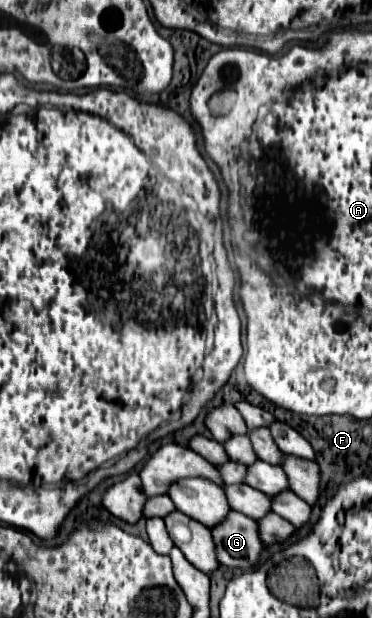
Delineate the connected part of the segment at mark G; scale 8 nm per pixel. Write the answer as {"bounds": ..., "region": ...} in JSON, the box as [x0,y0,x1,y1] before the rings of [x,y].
{"bounds":[212,512,262,568],"region":[[[230,512],[220,524],[212,528],[216,558],[228,568],[254,568],[262,552],[258,538],[258,524],[240,512]]]}

